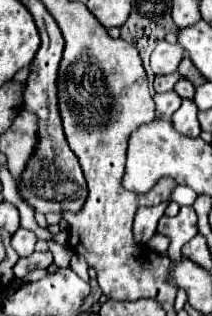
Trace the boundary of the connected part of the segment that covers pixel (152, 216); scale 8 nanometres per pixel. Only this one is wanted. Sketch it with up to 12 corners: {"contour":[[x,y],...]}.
{"contour":[[167,203],[139,207],[133,223],[137,243],[145,245],[156,233]]}

